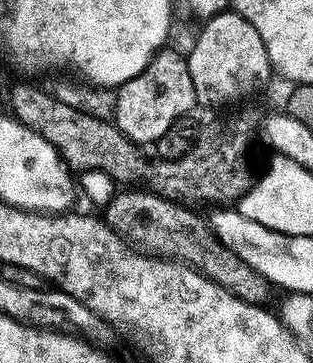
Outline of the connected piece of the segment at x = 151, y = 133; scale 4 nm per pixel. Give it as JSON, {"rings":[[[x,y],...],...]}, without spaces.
{"rings":[[[163,48],[151,58],[142,71],[123,86],[117,87],[114,94],[112,121],[124,136],[139,144],[157,144],[160,136],[176,124],[178,118],[185,118],[197,103],[191,73],[188,70],[187,55],[178,50]]]}

